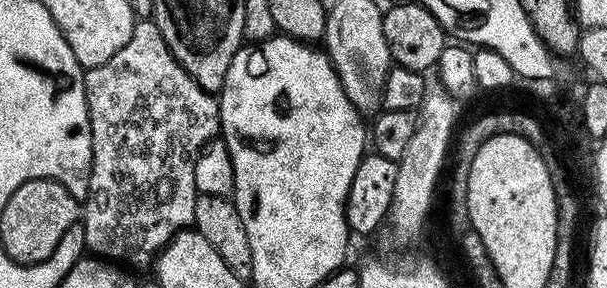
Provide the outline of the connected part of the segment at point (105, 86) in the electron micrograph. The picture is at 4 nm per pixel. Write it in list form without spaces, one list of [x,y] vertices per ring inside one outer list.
[[[142,19],[134,22],[131,41],[111,57],[111,61],[103,61],[103,65],[90,67],[85,73],[85,100],[89,110],[89,124],[91,125],[91,149],[93,150],[93,164],[89,169],[89,192],[83,201],[83,233],[85,234],[84,250],[90,256],[106,260],[114,265],[124,265],[126,268],[154,266],[157,255],[178,235],[180,231],[193,227],[195,217],[195,201],[198,189],[195,185],[195,161],[209,139],[218,138],[221,130],[221,104],[210,92],[207,92],[195,82],[175,61],[171,49],[167,49],[167,41],[163,41],[163,33],[154,25],[152,19]]]

